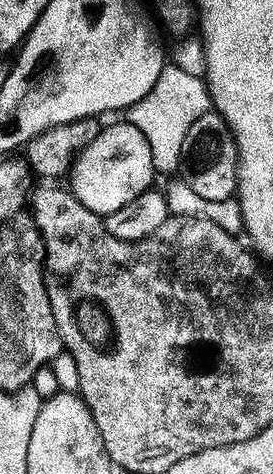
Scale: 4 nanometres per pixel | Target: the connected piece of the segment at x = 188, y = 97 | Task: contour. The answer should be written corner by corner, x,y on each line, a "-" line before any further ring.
168,65
161,73
156,87
144,100
129,110
129,124
137,127
152,147
154,168
157,174
177,174
181,170
184,140
187,139
188,132
196,120
203,118
206,113
211,112
212,108
210,90
203,78
198,79
176,66

